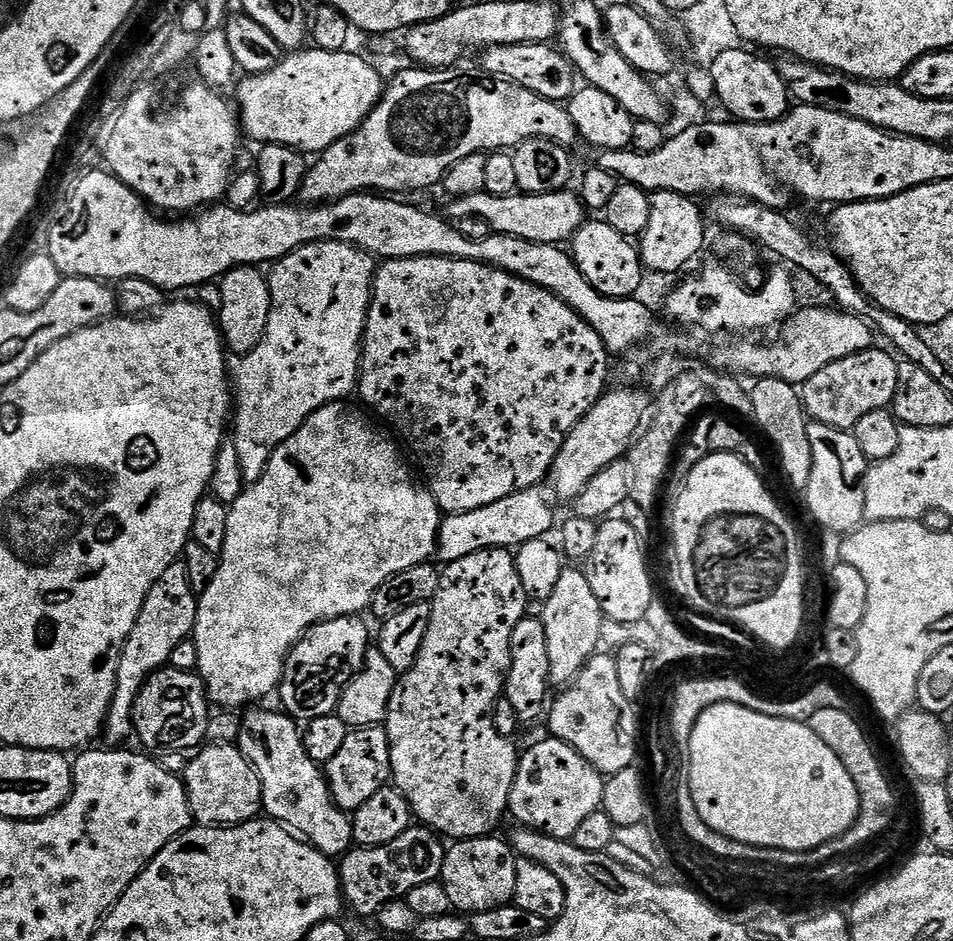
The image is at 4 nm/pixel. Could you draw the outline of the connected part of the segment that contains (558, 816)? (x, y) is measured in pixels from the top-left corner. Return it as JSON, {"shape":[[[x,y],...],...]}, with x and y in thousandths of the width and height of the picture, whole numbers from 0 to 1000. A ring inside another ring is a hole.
{"shape":[[[582,784],[567,786],[545,804],[533,863],[542,877],[559,880],[582,893],[599,893],[602,882],[619,865],[631,862],[635,826],[607,797]]]}

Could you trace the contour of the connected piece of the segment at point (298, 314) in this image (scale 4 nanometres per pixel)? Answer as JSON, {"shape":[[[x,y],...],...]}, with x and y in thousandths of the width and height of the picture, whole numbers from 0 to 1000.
{"shape":[[[349,255],[317,261],[284,282],[280,295],[285,324],[279,355],[267,372],[251,379],[241,391],[246,409],[246,455],[248,451],[241,471],[250,478],[257,515],[269,514],[275,508],[292,474],[307,463],[336,433],[360,426],[375,416],[382,348],[386,326],[390,324],[391,292],[391,273],[370,259]]]}

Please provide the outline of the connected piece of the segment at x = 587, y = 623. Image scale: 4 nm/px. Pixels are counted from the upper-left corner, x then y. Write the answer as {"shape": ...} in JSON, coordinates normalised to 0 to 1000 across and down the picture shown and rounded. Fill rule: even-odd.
{"shape":[[[604,601],[593,603],[581,631],[570,639],[569,658],[573,670],[573,691],[577,695],[577,724],[580,728],[595,729],[603,723],[620,697],[626,696],[631,688],[630,675],[636,658],[630,647],[630,638],[623,635],[619,618],[612,607]]]}

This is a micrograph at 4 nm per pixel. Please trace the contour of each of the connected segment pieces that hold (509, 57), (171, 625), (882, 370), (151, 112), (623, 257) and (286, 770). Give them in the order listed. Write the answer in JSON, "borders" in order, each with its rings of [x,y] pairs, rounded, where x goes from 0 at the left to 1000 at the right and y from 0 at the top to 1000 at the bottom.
{"borders":[[[[575,45],[565,47],[519,47],[503,56],[507,80],[534,85],[574,106],[595,108],[607,92],[607,78],[587,50]]],[[[186,597],[166,614],[164,624],[157,627],[154,639],[149,644],[147,657],[144,659],[139,676],[132,678],[130,696],[124,704],[124,721],[122,722],[122,742],[113,751],[111,782],[118,786],[130,786],[140,781],[139,751],[161,714],[173,709],[187,682],[198,679],[206,666],[207,630],[197,624],[197,611],[192,598]]],[[[916,368],[908,374],[892,376],[892,380],[871,385],[871,389],[863,389],[863,393],[858,393],[858,397],[854,397],[854,402],[838,413],[847,445],[857,451],[894,457],[900,444],[913,440],[913,436],[932,434],[938,423],[938,414],[942,414],[944,392],[941,379],[932,374]]],[[[214,87],[205,88],[191,95],[189,103],[177,115],[162,95],[147,91],[124,117],[108,124],[109,133],[105,136],[103,158],[108,177],[172,227],[201,227],[234,214],[246,187],[243,177],[254,150],[249,116],[240,107],[239,112],[228,95],[219,94]]],[[[630,232],[618,233],[604,245],[598,256],[598,271],[604,277],[607,287],[615,291],[615,300],[619,300],[619,304],[623,304],[623,308],[633,315],[642,315],[645,319],[666,316],[671,311],[667,309],[672,301],[678,294],[668,260],[660,252],[648,249],[644,240]]],[[[294,755],[255,758],[250,794],[271,823],[276,862],[284,870],[314,886],[343,910],[356,912],[370,900],[366,864],[358,863],[350,852],[341,817],[321,801],[317,774],[312,766]]]]}

